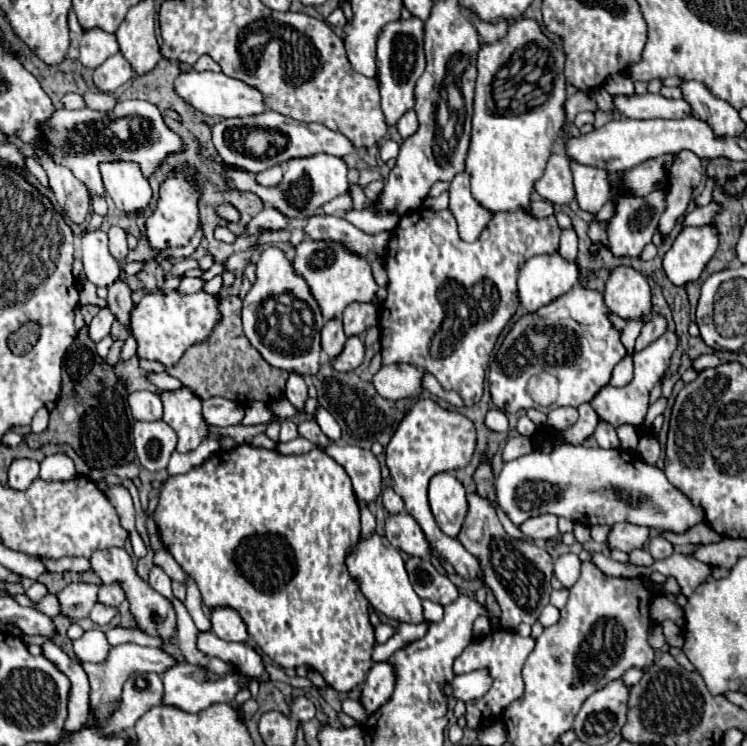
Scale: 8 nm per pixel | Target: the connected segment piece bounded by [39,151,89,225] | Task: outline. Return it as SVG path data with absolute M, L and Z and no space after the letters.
M39 151L39 157L43 161L43 169L49 175L51 189L55 193L57 203L61 205L63 213L73 221L73 223L83 223L89 211L89 193L81 181L73 177L73 173L65 167L55 165L43 151Z

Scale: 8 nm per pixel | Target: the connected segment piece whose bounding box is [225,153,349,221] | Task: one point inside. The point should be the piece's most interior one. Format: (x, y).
(308, 183)

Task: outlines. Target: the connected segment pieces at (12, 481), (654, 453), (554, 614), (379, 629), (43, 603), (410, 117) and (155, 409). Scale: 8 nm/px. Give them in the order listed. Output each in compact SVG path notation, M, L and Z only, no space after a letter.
M15 459L9 465L9 487L27 489L39 477L39 463L33 459Z
M643 435L639 439L639 445L637 445L637 453L641 459L645 459L649 465L655 465L657 459L659 459L659 443L653 435Z
M547 605L547 607L541 611L539 621L541 621L545 627L549 627L549 625L557 623L557 621L559 621L559 609L557 609L557 607L553 607L553 605Z
M379 623L375 627L375 643L387 643L387 639L395 633L395 627L387 625L387 623Z
M45 595L41 601L35 603L35 609L39 609L41 613L45 613L49 617L55 617L55 615L59 615L59 601L55 595Z
M407 111L407 113L399 119L399 123L397 123L397 131L401 133L403 139L411 137L411 135L417 131L417 127L419 127L419 123L417 123L415 111Z
M133 391L129 395L129 405L137 421L159 421L163 417L161 397L151 391Z

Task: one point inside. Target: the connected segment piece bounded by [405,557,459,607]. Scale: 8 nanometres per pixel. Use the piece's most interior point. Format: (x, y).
(426, 580)

